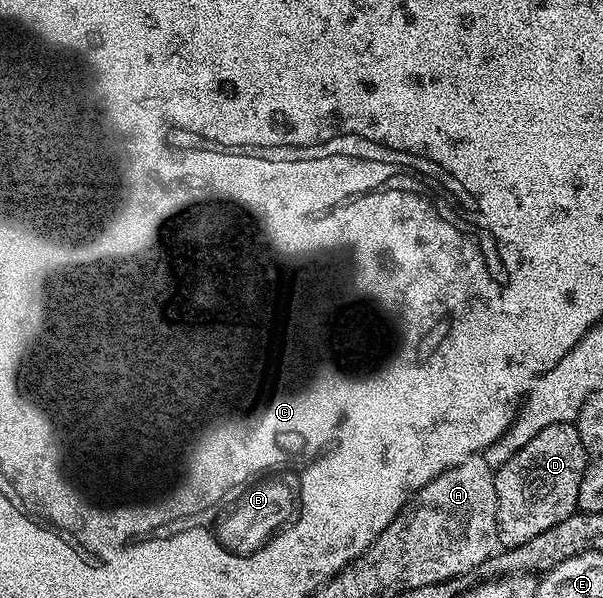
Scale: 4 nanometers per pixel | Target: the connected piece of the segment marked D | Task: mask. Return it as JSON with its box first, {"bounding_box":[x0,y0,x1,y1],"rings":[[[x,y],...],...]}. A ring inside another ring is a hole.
{"bounding_box":[493,423,587,549],"rings":[[[562,423],[543,427],[525,444],[507,463],[499,466],[493,474],[495,479],[495,495],[497,496],[497,544],[506,549],[514,549],[527,539],[535,539],[535,535],[543,535],[555,527],[555,523],[563,523],[563,519],[578,512],[579,483],[583,479],[583,471],[587,464],[587,454],[579,439],[576,424]]]}

